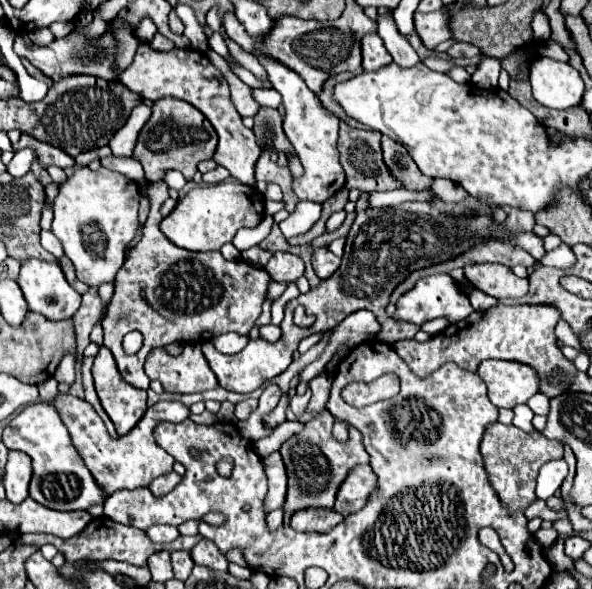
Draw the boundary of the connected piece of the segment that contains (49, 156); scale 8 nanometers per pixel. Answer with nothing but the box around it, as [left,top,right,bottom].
[16,134,76,168]

